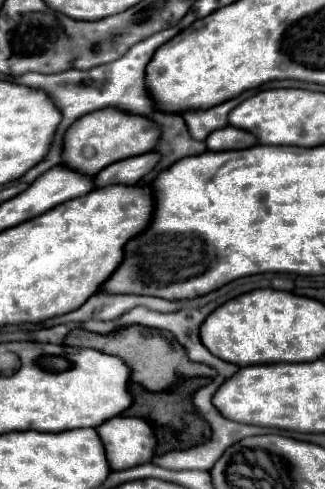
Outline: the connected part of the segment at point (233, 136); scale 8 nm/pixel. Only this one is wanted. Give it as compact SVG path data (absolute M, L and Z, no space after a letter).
M224 127L224 129L212 131L204 143L208 151L230 151L230 149L248 149L256 145L256 139L236 127Z

